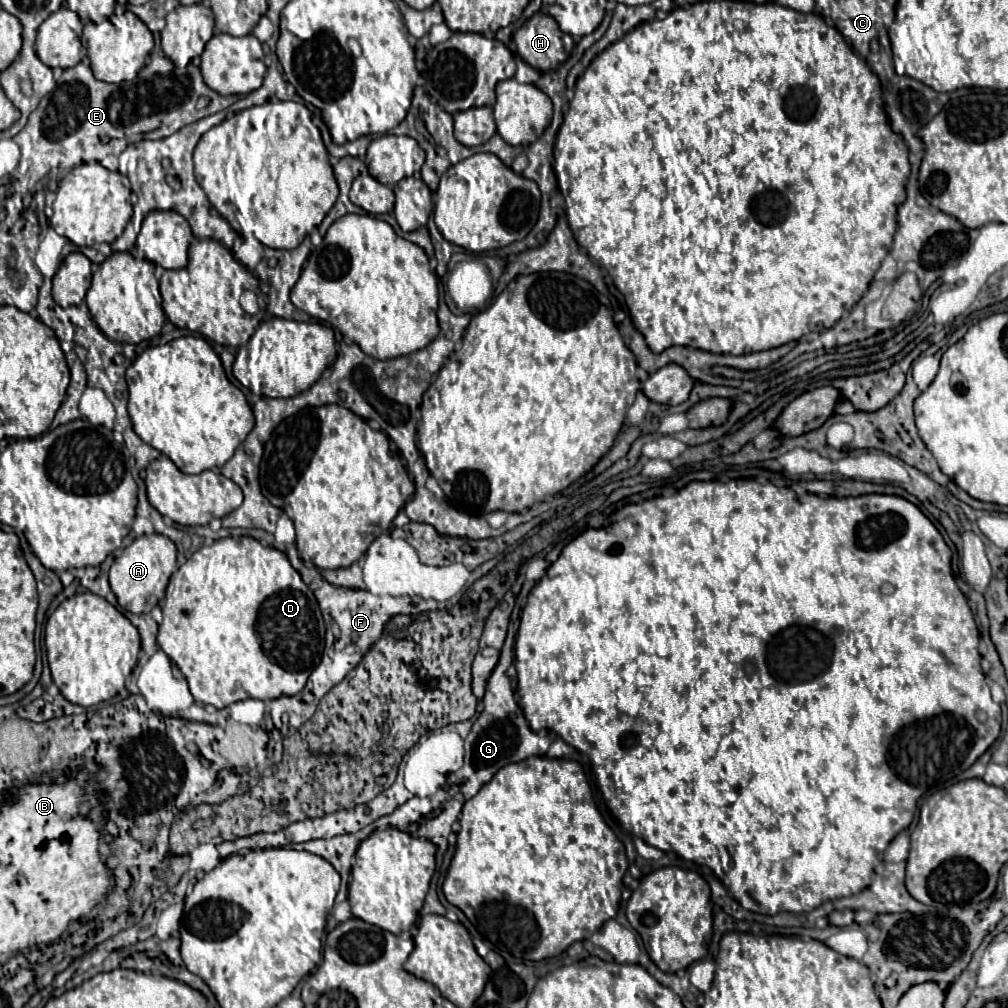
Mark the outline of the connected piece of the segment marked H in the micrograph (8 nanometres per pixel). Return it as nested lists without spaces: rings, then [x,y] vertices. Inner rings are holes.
[[[537,12],[513,34],[513,42],[517,46],[517,54],[531,68],[539,72],[549,72],[567,60],[571,38],[559,30],[555,18]]]

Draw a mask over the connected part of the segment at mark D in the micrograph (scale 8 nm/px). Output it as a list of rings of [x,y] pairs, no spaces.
[[[221,538],[215,540],[211,546],[201,546],[169,580],[169,586],[165,590],[165,598],[161,602],[163,610],[163,622],[159,624],[159,636],[157,644],[159,648],[171,658],[171,662],[177,664],[177,668],[183,672],[185,680],[189,682],[189,690],[199,704],[211,704],[215,708],[225,708],[233,702],[257,698],[257,700],[275,700],[281,696],[295,696],[305,688],[305,682],[309,674],[319,666],[323,650],[325,650],[325,622],[319,610],[319,604],[315,600],[315,594],[309,590],[309,586],[301,580],[301,574],[289,564],[287,556],[271,546],[263,546],[253,538]]]

